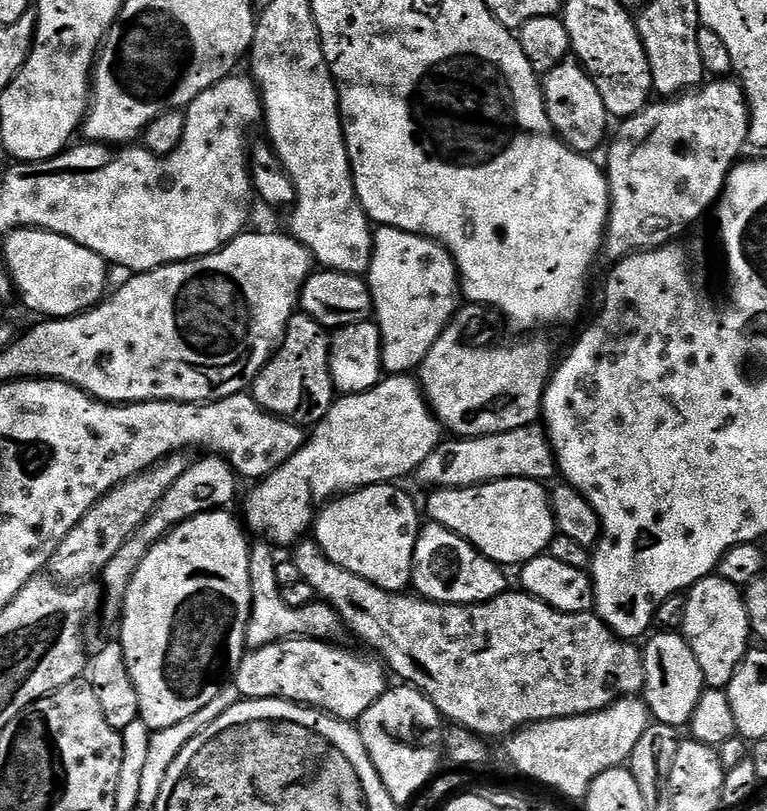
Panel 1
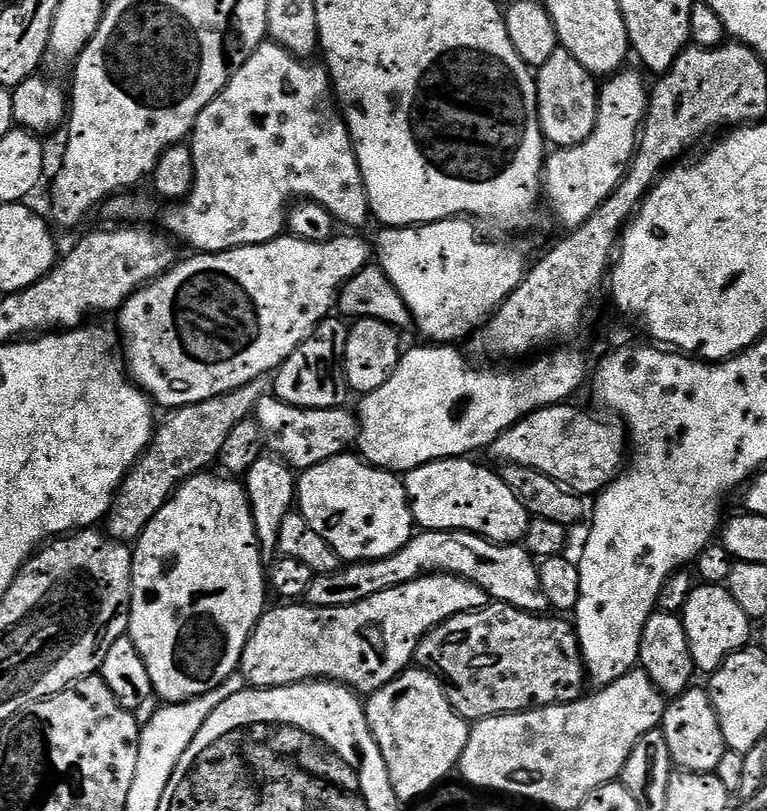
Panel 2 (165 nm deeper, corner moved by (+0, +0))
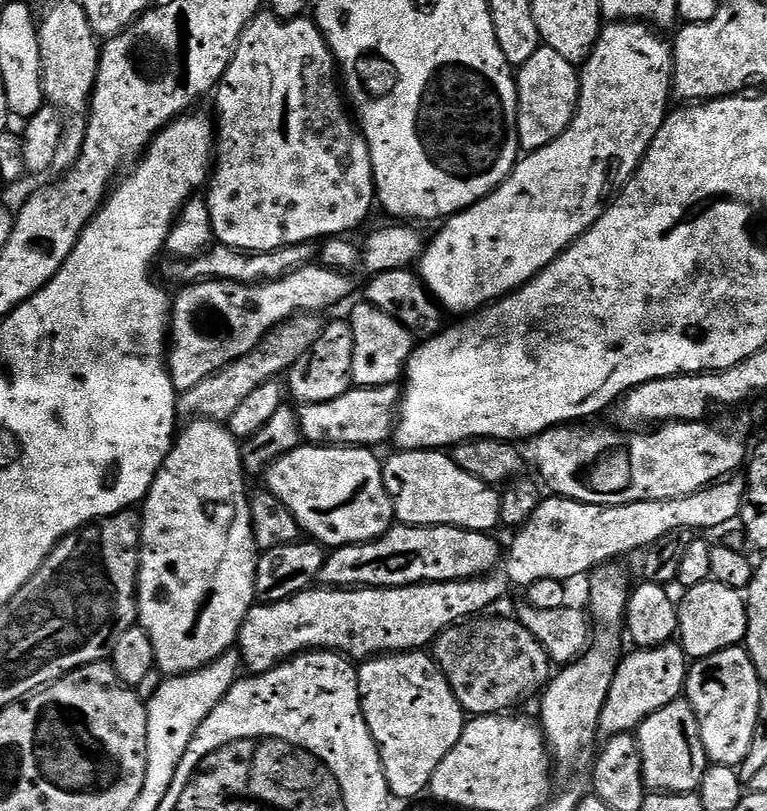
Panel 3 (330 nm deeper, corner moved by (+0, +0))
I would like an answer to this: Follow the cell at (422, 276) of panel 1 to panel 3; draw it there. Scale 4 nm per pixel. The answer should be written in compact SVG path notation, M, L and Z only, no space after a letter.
M612 22L607 26L601 27L600 37L594 46L594 50L588 55L579 69L580 73L580 101L576 107L576 116L570 122L570 126L563 132L558 139L550 142L550 146L542 146L542 150L534 150L521 155L516 161L516 168L508 178L501 182L497 188L490 193L484 200L479 200L477 204L472 204L464 211L456 213L455 216L447 217L444 229L436 237L429 239L424 245L424 253L418 261L418 275L424 281L428 291L431 292L433 300L445 313L457 312L457 317L464 318L480 309L494 304L504 296L509 296L511 292L517 292L526 282L530 282L546 266L550 266L562 255L564 251L575 242L580 235L603 214L606 207L604 200L604 191L608 188L608 183L623 186L631 180L636 172L636 167L644 160L648 153L650 142L654 142L654 134L664 125L664 120L668 117L670 105L668 105L668 96L673 95L672 91L672 50L669 41L664 41L661 33L655 27L649 26L643 22Z

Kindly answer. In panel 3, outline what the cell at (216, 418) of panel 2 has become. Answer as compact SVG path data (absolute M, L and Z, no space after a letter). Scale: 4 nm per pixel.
M302 312L299 316L292 316L284 324L272 328L258 342L250 354L238 358L233 364L227 364L221 372L215 372L210 378L202 378L198 386L179 393L178 412L184 418L203 418L205 420L218 420L226 422L266 382L283 377L296 365L298 358L318 342L318 338L324 332L325 321L319 315L311 312Z

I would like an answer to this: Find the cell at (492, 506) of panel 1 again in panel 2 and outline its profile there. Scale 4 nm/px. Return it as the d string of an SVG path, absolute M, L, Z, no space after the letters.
M453 458L450 460L435 460L429 464L418 466L414 470L410 470L403 477L404 489L408 495L408 508L412 511L413 521L421 529L430 532L473 532L475 536L484 536L488 540L494 541L496 544L520 544L524 539L526 530L528 529L528 521L530 519L527 510L522 506L522 502L518 502L518 498L514 498L514 493L510 490L510 486L506 486L506 482L501 478L499 471L491 472L488 468L483 468L480 464L475 464L472 458Z

